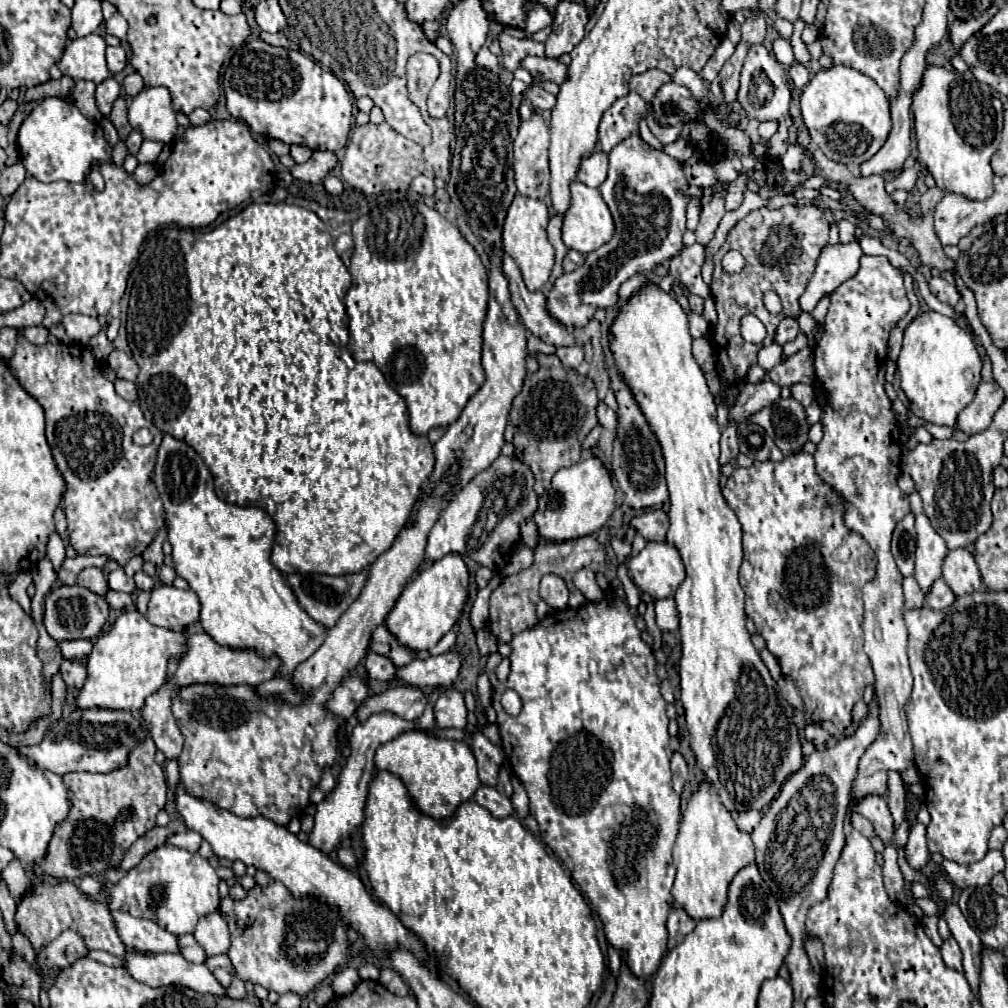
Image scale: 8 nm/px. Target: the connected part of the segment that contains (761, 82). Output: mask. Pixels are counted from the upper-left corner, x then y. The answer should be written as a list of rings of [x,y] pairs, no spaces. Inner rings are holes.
[[[752,45],[748,49],[748,55],[744,59],[742,75],[740,75],[740,91],[738,91],[738,103],[748,115],[748,119],[758,121],[784,121],[788,119],[788,105],[790,105],[790,85],[786,71],[782,65],[770,55],[770,51],[764,45]]]

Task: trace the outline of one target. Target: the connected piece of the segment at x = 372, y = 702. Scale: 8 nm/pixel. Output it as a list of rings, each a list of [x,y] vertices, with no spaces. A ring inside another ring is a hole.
[[[394,685],[384,693],[370,695],[368,699],[364,699],[364,703],[356,709],[356,719],[364,723],[372,713],[390,711],[406,721],[412,721],[424,713],[424,707],[426,707],[426,695],[418,687]]]

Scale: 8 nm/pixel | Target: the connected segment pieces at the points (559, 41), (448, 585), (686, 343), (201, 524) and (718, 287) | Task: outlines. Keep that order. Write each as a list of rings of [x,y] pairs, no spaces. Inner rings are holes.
[[[560,1],[554,13],[554,25],[552,25],[552,33],[548,35],[546,41],[546,57],[560,57],[562,53],[570,53],[574,49],[576,43],[582,41],[584,37],[584,27],[588,23],[588,9],[584,3],[564,3]]]
[[[444,555],[442,559],[426,565],[418,571],[414,579],[404,585],[402,595],[396,599],[394,607],[386,615],[384,623],[404,647],[412,647],[412,651],[428,651],[432,649],[460,619],[464,603],[468,597],[468,569],[460,555]]]
[[[642,283],[620,307],[618,317],[610,325],[610,351],[614,357],[614,367],[632,391],[640,411],[660,441],[666,459],[666,481],[670,489],[670,527],[666,539],[680,551],[686,567],[686,577],[674,593],[682,645],[680,699],[686,713],[686,727],[696,765],[704,773],[706,781],[718,789],[722,805],[730,813],[736,815],[748,809],[766,811],[772,799],[776,799],[780,793],[780,787],[788,775],[798,771],[804,763],[800,729],[794,723],[794,707],[782,699],[746,629],[744,591],[738,583],[738,569],[742,563],[742,529],[736,513],[726,505],[720,493],[720,427],[716,423],[716,403],[708,391],[704,373],[692,357],[692,335],[688,331],[688,317],[682,305],[656,283]],[[720,729],[726,729],[724,733],[730,729],[730,737],[714,737],[722,735],[718,733]]]
[[[164,435],[162,439],[162,445],[158,449],[158,459],[156,459],[156,471],[154,471],[154,483],[156,483],[156,489],[160,493],[160,499],[164,501],[164,511],[166,511],[166,525],[168,525],[168,541],[172,545],[172,559],[174,559],[174,571],[176,575],[184,577],[188,583],[190,583],[190,589],[198,595],[200,603],[202,603],[202,609],[200,609],[200,625],[204,627],[204,631],[220,645],[226,645],[226,647],[236,647],[236,649],[256,649],[262,657],[272,657],[272,655],[278,655],[282,659],[282,671],[286,675],[290,675],[298,663],[302,663],[304,659],[308,659],[320,645],[322,645],[322,639],[326,637],[326,629],[316,623],[296,601],[296,595],[292,593],[292,589],[288,587],[288,583],[284,581],[282,573],[270,563],[270,549],[274,545],[274,521],[270,519],[270,515],[258,507],[240,507],[240,505],[230,505],[222,499],[216,497],[214,493],[214,485],[212,485],[212,475],[206,467],[206,463],[202,461],[202,457],[190,447],[186,445],[184,441],[178,441],[174,439],[172,435]]]
[[[784,205],[780,209],[768,209],[762,207],[758,211],[752,211],[744,217],[744,221],[738,221],[736,227],[728,233],[724,245],[720,251],[712,257],[714,261],[714,273],[712,273],[712,297],[716,301],[718,311],[718,323],[712,327],[712,345],[718,359],[718,365],[722,369],[722,375],[734,383],[742,381],[748,373],[748,367],[756,363],[756,355],[764,345],[770,345],[774,341],[776,325],[782,317],[798,317],[800,305],[798,299],[804,293],[812,273],[816,259],[820,251],[828,245],[828,219],[818,207],[804,207],[796,209],[794,205]],[[738,249],[744,259],[746,267],[740,273],[728,275],[720,269],[720,259],[726,251]],[[766,291],[778,293],[782,301],[782,315],[770,315],[762,303],[762,297]],[[746,313],[756,313],[758,319],[764,323],[768,335],[764,343],[754,345],[746,343],[740,335],[740,319]]]

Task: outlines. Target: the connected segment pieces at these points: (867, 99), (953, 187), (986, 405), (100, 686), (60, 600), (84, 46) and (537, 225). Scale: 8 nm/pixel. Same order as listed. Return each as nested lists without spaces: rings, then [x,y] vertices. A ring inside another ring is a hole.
[[[846,65],[820,69],[804,87],[800,97],[804,125],[812,143],[832,161],[844,165],[860,165],[868,161],[888,139],[890,133],[890,103],[880,85]]]
[[[926,65],[920,87],[912,95],[918,159],[926,165],[936,185],[944,191],[986,199],[992,195],[990,159],[998,151],[1002,135],[1002,103],[992,89],[974,75],[966,77],[940,65]]]
[[[980,383],[972,403],[968,403],[964,411],[960,411],[956,427],[962,429],[966,435],[974,435],[988,429],[1002,401],[1004,391],[1000,389],[998,383]]]
[[[124,611],[108,633],[102,633],[88,655],[88,679],[76,699],[80,709],[140,709],[154,691],[164,685],[170,659],[180,659],[188,651],[186,631],[172,631],[150,625],[148,619],[134,611]]]
[[[58,585],[46,595],[44,603],[46,603],[44,605],[44,625],[54,641],[96,639],[102,633],[102,627],[106,625],[110,617],[110,607],[106,599],[80,585],[72,585],[72,587]]]
[[[96,33],[86,37],[76,37],[68,41],[58,67],[64,75],[72,77],[74,81],[88,79],[88,81],[100,83],[108,79],[104,49],[106,49],[106,43]]]
[[[514,197],[502,227],[502,247],[520,267],[524,283],[530,291],[544,291],[548,285],[550,271],[554,267],[554,247],[548,243],[546,225],[548,225],[548,207],[540,199]]]

